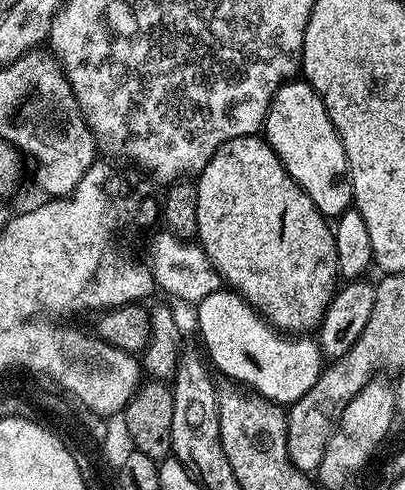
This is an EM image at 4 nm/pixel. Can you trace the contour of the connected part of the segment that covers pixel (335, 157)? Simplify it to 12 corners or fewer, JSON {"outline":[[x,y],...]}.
{"outline":[[287,81],[264,138],[321,215],[352,206],[342,139],[309,83]]}

